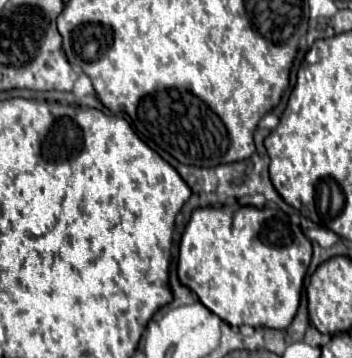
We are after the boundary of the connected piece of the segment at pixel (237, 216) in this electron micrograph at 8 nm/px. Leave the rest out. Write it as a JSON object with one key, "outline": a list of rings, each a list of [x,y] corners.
{"outline":[[[196,208],[180,240],[178,276],[198,300],[226,324],[284,330],[300,306],[300,292],[312,260],[312,244],[278,208]]]}

